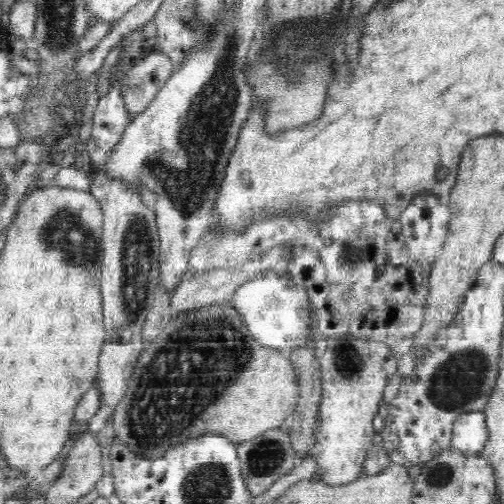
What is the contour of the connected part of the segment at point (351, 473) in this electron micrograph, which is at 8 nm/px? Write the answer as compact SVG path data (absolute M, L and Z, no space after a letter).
M350 335L323 338L327 349L319 360L322 399L314 426L314 444L309 455L317 461L326 486L349 485L364 476L367 452L374 447L373 420L383 400L388 379L397 371L399 357L384 343L360 341Z

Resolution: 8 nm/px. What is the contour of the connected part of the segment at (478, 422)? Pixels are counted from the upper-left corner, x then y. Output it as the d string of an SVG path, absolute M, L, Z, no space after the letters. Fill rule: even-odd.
M482 411L462 414L454 421L451 441L453 449L466 455L481 455L487 440L486 418Z

